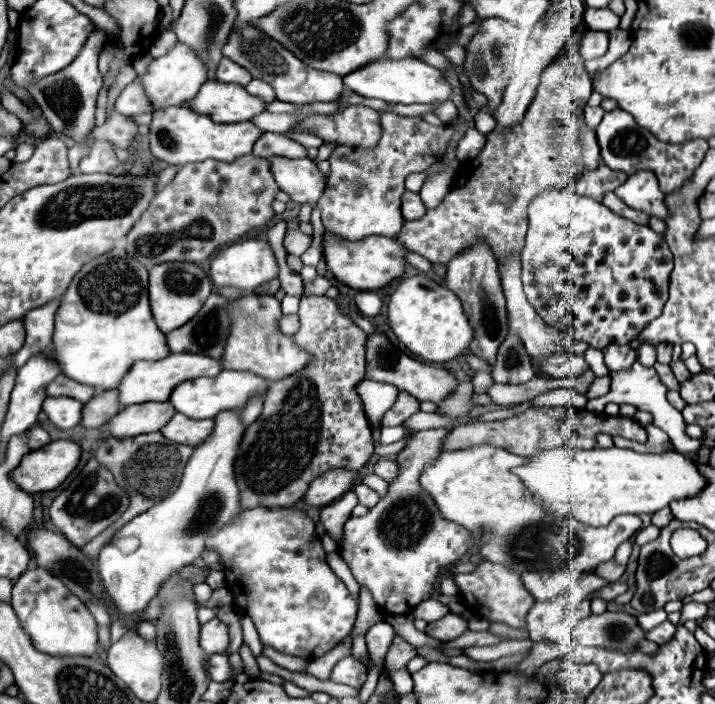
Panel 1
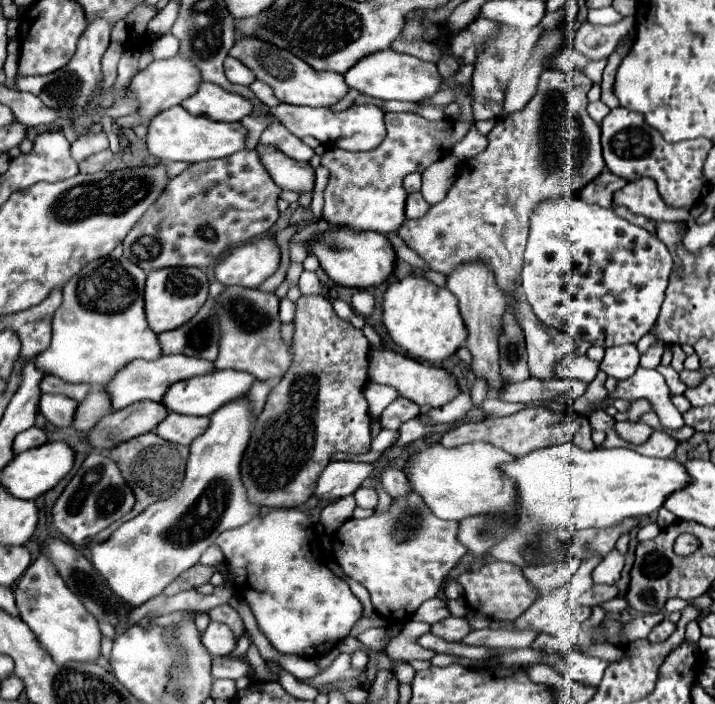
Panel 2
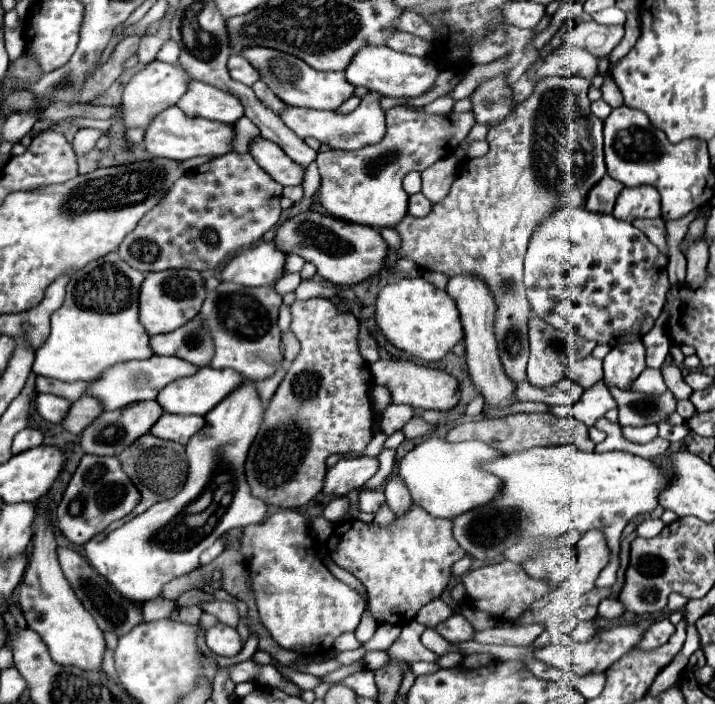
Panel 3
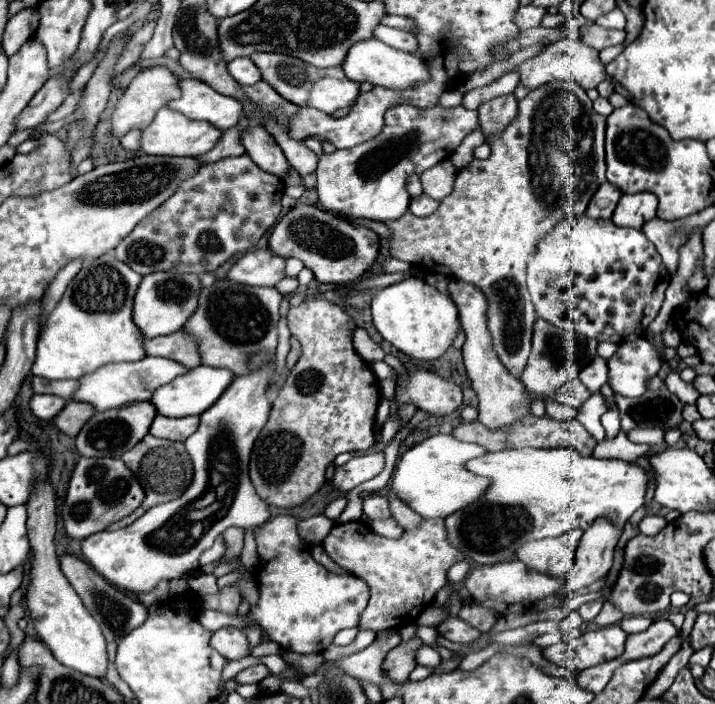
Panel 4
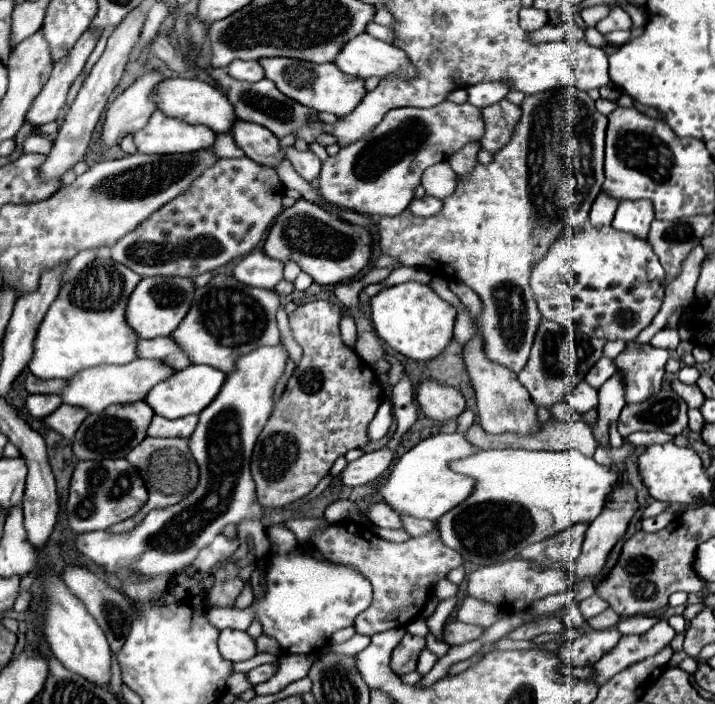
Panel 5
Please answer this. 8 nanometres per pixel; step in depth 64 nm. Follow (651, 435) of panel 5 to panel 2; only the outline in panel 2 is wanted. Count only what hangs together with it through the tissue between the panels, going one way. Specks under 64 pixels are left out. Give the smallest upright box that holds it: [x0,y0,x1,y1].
[614,422,652,444]

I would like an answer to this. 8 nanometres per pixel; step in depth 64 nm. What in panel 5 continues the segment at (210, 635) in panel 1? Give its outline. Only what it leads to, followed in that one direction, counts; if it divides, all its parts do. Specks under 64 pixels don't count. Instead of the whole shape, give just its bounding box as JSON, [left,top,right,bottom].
[218,630,256,662]

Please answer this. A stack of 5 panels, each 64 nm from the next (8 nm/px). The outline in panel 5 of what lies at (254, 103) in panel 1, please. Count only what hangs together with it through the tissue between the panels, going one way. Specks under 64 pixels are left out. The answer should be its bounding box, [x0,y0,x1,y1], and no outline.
[154,78,236,134]

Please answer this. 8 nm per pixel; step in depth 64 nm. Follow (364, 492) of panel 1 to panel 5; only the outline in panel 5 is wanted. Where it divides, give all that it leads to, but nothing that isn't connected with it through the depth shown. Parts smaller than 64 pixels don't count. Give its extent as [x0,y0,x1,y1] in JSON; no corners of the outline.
[368,502,402,528]

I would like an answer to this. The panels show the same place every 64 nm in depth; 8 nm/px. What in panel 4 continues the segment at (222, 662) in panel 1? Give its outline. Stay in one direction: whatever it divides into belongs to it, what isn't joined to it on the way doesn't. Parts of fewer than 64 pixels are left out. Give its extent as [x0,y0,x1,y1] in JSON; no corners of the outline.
[234,664,270,684]

